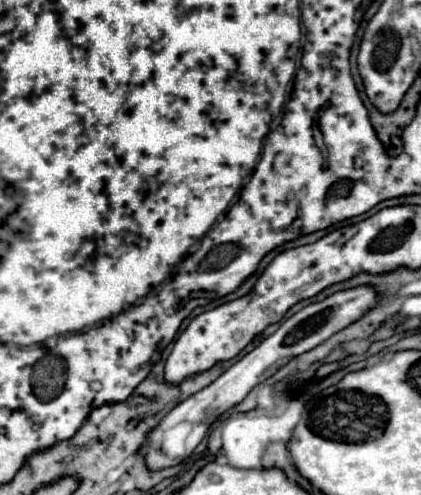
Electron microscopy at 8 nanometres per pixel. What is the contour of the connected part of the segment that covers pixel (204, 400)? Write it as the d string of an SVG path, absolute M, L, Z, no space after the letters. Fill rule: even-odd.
M360 285L360 287L336 291L330 297L326 297L324 301L310 303L310 305L302 307L298 313L294 313L290 319L286 319L278 327L276 333L272 333L258 347L254 347L250 353L246 353L238 363L234 363L214 383L210 383L202 391L190 395L186 401L182 401L178 407L174 407L164 417L164 421L150 433L150 437L146 439L146 443L140 449L144 453L144 457L146 457L146 465L150 469L164 469L164 467L172 467L172 465L182 463L186 457L192 455L192 451L196 449L196 445L206 435L208 427L222 413L226 413L228 409L232 409L234 405L238 405L250 393L252 387L256 387L258 383L266 381L268 377L272 377L290 359L294 359L294 357L298 357L298 355L314 349L322 341L326 341L328 337L332 337L334 333L338 333L338 331L346 329L348 325L356 323L362 315L366 315L376 305L376 301L378 301L378 291L374 287L370 287L370 285ZM178 423L184 423L184 427L186 427L186 435L184 435L184 457L170 457L168 453L164 453L164 435L166 435L166 431L170 431Z

